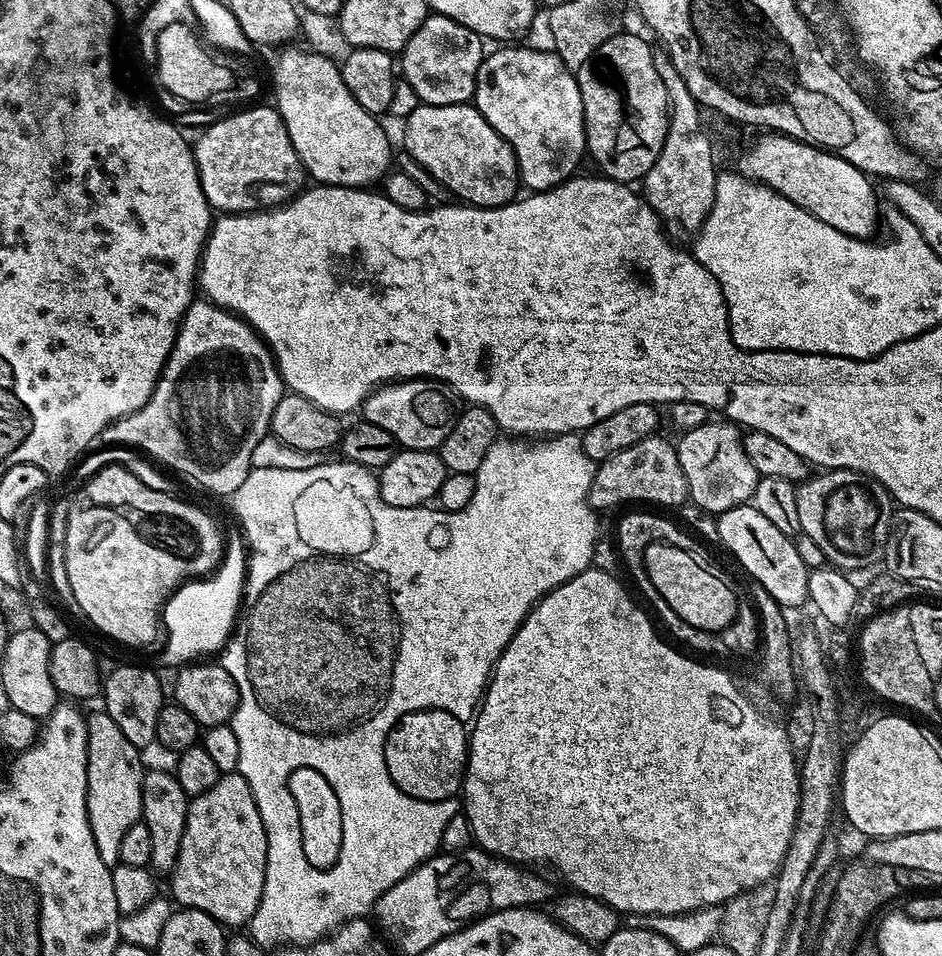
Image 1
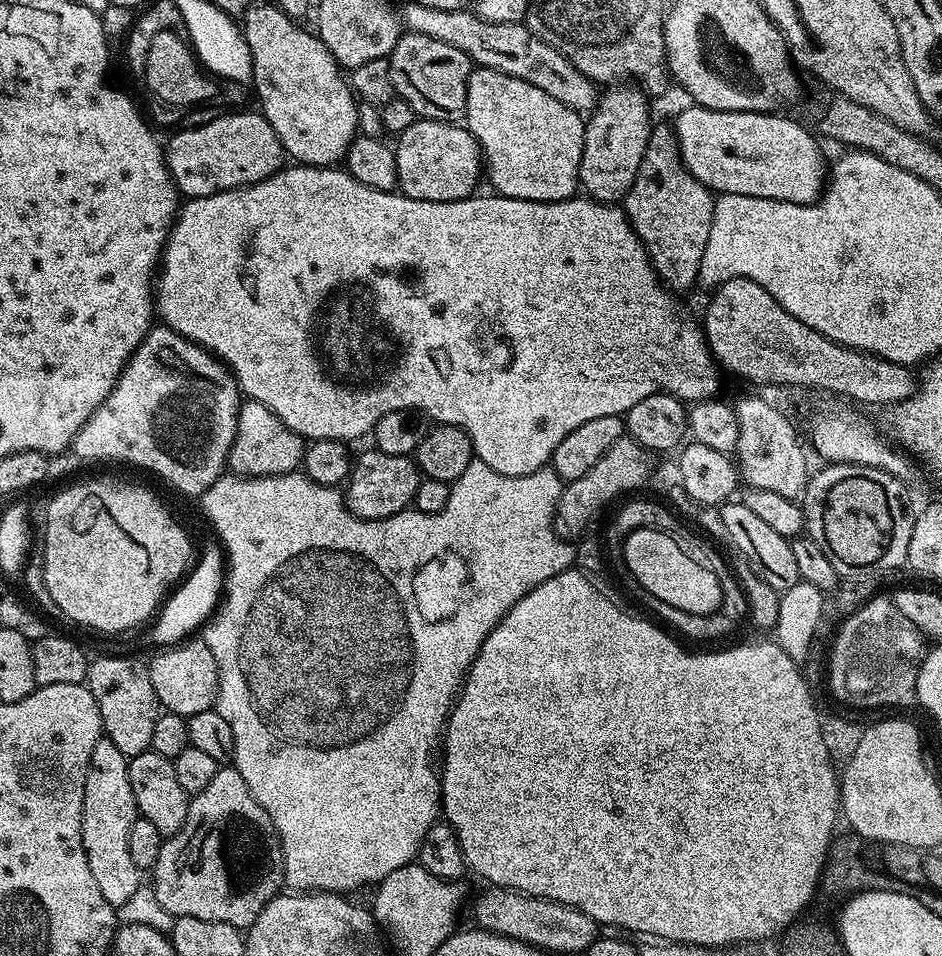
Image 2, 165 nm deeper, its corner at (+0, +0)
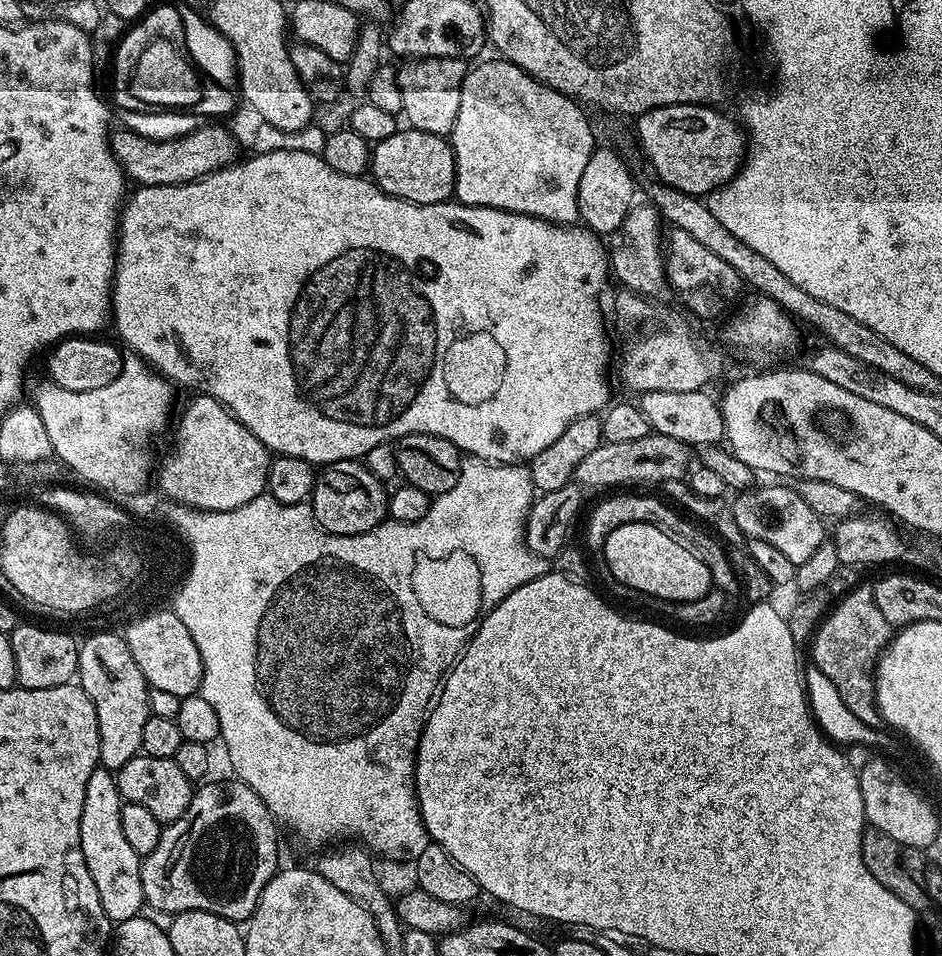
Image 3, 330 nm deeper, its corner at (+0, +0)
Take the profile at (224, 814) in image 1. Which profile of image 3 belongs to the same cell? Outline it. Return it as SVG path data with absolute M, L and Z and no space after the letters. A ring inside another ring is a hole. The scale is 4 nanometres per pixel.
M229 778L208 783L201 783L193 791L186 814L167 825L160 833L158 846L154 846L149 856L143 857L140 877L144 903L173 914L202 910L224 916L227 920L247 922L258 906L258 898L262 898L262 890L266 890L266 882L270 882L282 864L280 844L276 841L278 824L273 820L266 802L262 802L262 798L258 798L258 794L254 794L254 790L241 780Z

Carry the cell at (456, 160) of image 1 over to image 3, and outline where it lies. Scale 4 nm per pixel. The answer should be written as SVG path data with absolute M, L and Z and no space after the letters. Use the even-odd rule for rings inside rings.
M408 126L397 130L390 138L378 142L372 148L372 163L370 165L371 179L386 194L394 198L402 198L415 204L442 204L453 199L456 190L456 163L452 153L451 143L438 134L426 134L422 130Z

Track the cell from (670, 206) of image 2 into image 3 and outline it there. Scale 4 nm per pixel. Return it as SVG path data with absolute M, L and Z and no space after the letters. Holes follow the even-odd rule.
M633 206L622 218L622 226L611 233L607 241L606 251L608 263L613 277L621 280L623 287L629 292L635 292L637 296L645 296L647 300L657 302L669 295L668 275L664 269L664 254L662 251L662 221L659 212L651 206Z

